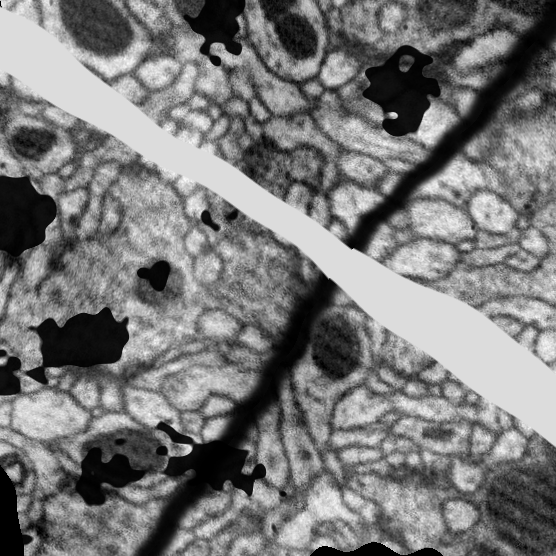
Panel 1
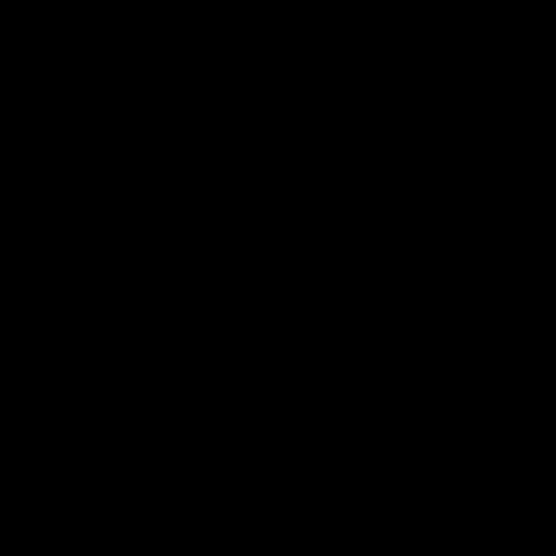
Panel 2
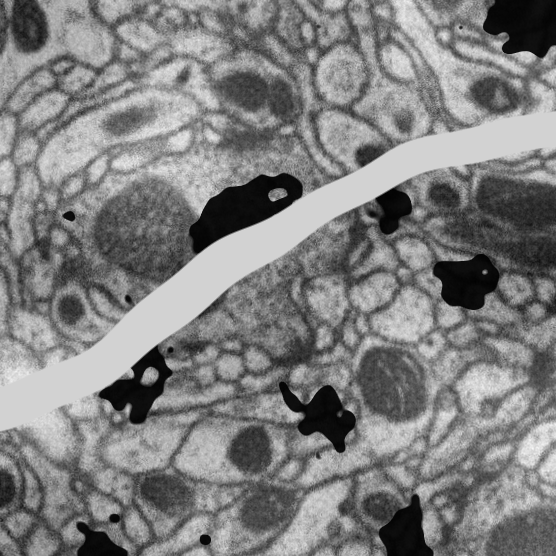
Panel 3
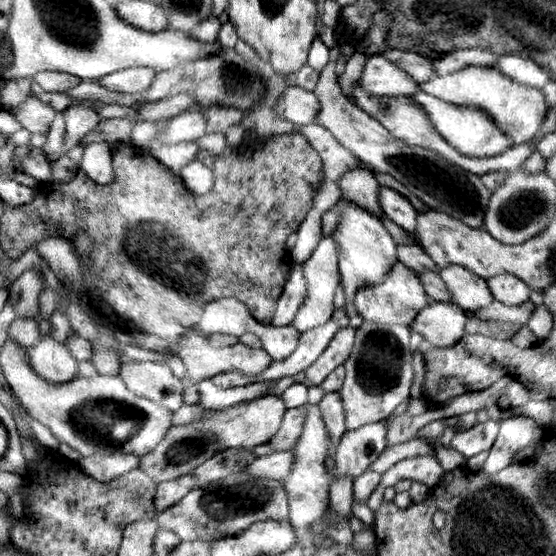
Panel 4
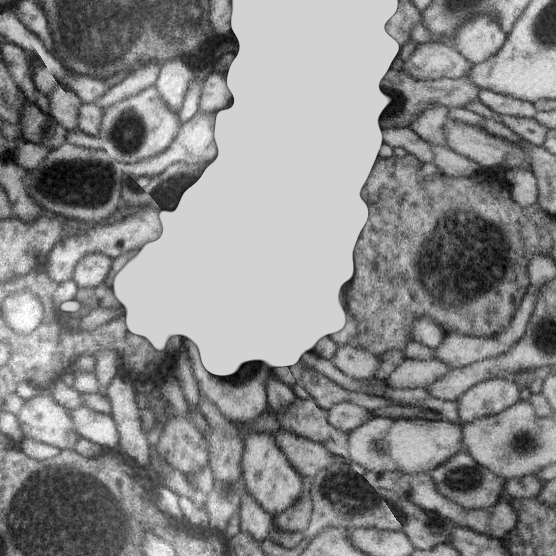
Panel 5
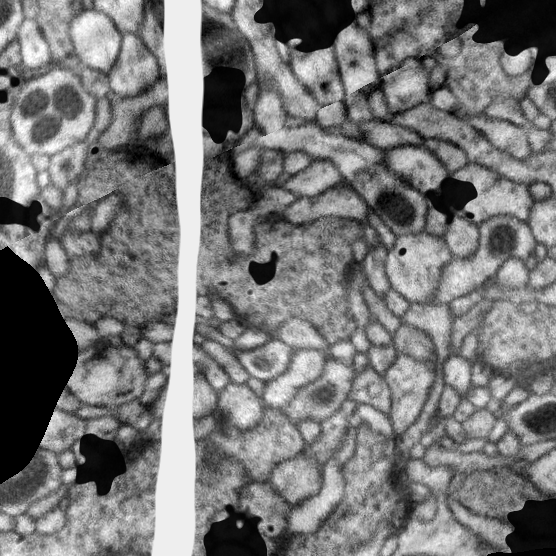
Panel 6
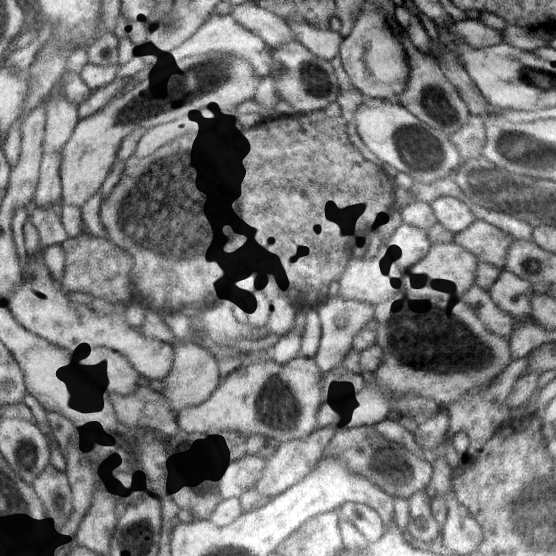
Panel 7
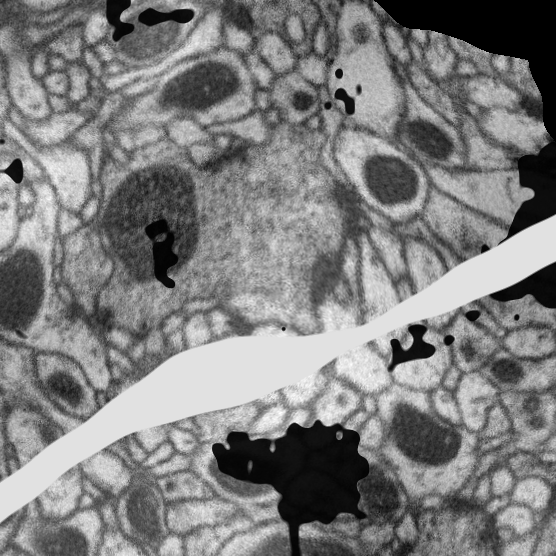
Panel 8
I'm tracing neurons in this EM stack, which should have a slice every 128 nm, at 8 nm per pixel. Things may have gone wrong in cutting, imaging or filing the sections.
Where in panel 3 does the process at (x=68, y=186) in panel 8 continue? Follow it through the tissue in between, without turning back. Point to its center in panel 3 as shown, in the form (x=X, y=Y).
(x=152, y=113)

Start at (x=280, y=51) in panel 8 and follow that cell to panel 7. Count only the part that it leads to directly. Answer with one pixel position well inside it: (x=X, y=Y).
(x=276, y=32)

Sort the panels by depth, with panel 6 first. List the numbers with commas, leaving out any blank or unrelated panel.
6, 1, 4, 5, 3, 7, 8

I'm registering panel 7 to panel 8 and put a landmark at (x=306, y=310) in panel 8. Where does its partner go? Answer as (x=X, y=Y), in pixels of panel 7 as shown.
(x=342, y=268)

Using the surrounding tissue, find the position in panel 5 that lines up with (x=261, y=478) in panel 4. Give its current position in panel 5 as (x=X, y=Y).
(x=344, y=473)

